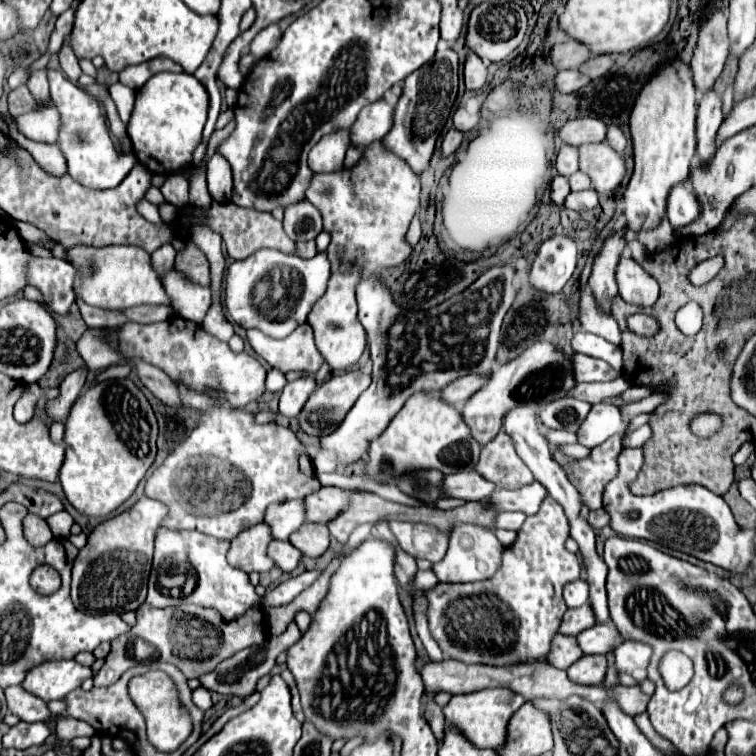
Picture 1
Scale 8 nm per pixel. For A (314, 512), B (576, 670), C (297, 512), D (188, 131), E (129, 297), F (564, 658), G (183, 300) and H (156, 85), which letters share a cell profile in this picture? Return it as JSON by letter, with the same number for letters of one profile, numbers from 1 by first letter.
{"A":1,"B":2,"C":3,"D":4,"E":5,"F":6,"G":7,"H":4}

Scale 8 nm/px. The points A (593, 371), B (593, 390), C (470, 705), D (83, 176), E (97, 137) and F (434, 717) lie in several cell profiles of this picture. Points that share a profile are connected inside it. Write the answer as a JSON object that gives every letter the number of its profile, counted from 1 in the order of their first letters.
{"A":1,"B":2,"C":3,"D":4,"E":4,"F":5}

